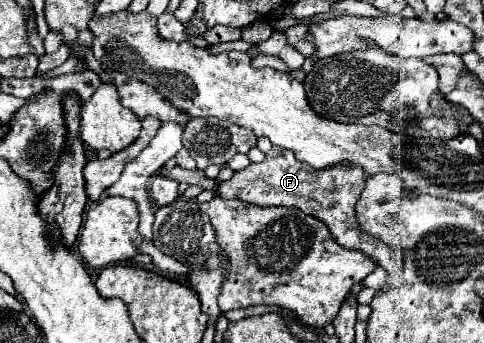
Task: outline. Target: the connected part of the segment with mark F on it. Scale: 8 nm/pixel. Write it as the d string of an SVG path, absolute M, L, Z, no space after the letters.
M272 147L262 163L250 163L246 169L236 171L228 181L218 183L218 195L242 199L246 203L254 203L260 207L284 205L284 207L300 209L316 219L322 219L322 223L328 225L332 237L342 247L356 249L370 255L380 267L386 269L386 273L400 271L402 255L396 253L396 249L392 249L390 245L386 247L386 243L382 243L378 237L362 231L358 225L354 207L360 199L364 183L366 181L362 169L324 169L322 173L310 173L306 165L296 161L294 153L282 147Z

